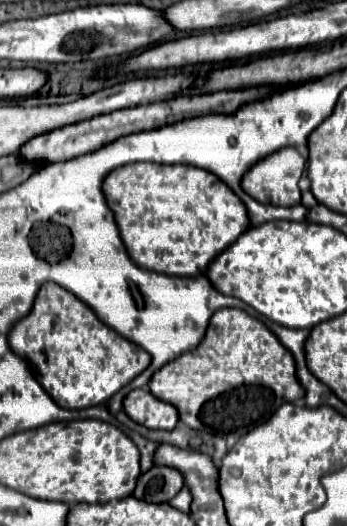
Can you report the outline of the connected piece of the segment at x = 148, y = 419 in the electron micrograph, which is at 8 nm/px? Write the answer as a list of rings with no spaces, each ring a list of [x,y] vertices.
[[[135,389],[123,399],[125,413],[139,425],[149,429],[173,429],[179,421],[177,409],[159,401],[149,389]]]

